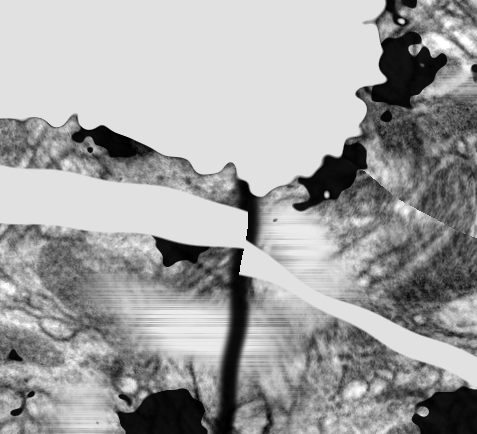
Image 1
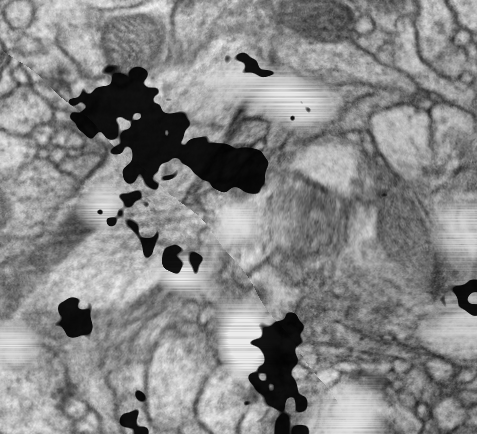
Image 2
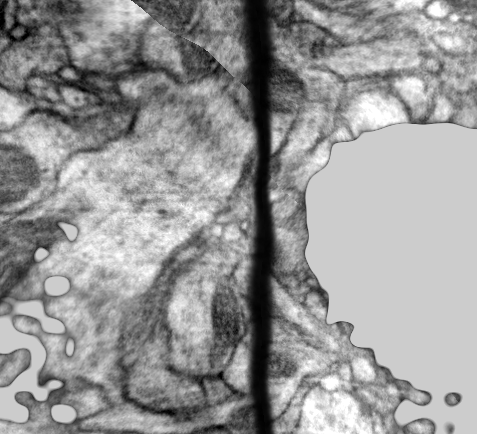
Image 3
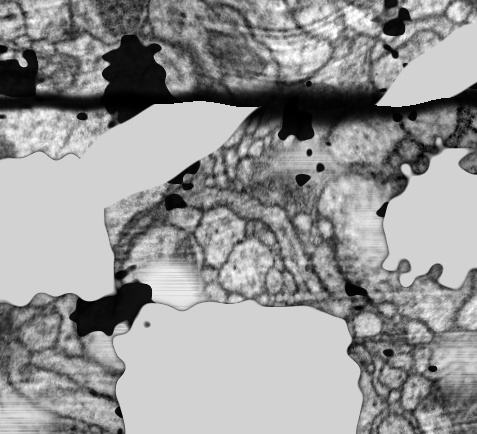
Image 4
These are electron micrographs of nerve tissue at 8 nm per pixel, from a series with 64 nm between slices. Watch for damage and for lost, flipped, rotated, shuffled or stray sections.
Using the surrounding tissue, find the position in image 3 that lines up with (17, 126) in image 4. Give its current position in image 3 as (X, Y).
(63, 210)

